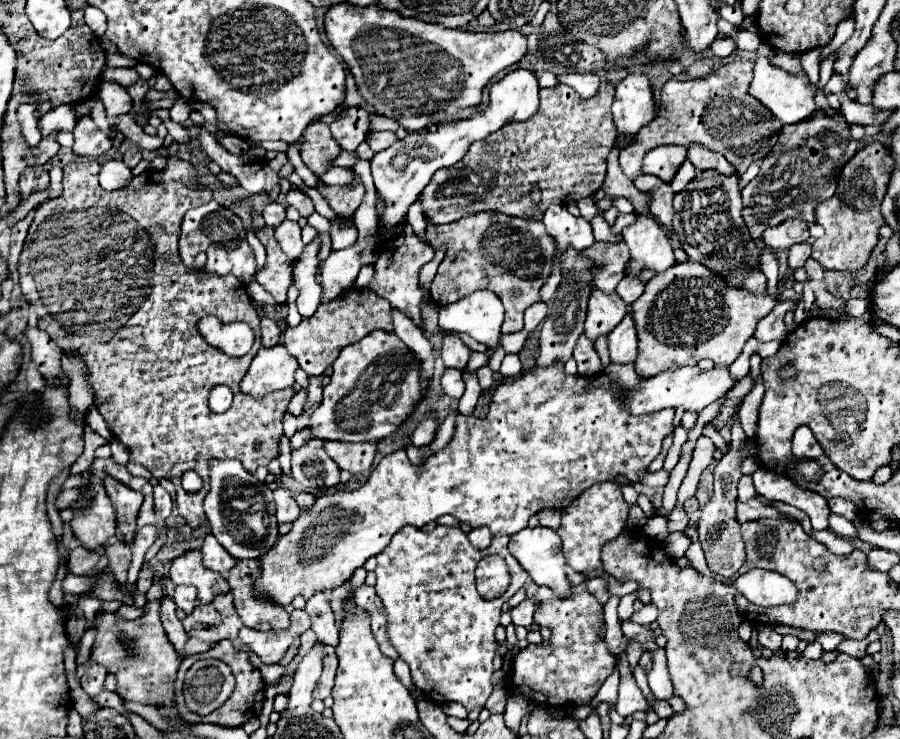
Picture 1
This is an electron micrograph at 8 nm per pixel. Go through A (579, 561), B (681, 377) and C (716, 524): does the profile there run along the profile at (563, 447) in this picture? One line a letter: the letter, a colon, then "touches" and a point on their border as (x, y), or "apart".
A: touches (583, 491)
B: touches (624, 406)
C: apart

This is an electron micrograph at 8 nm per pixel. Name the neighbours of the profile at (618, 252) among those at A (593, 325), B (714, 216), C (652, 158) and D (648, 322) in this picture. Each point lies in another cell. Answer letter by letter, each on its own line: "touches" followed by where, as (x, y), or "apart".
A: touches (603, 291)
B: apart
C: apart
D: apart

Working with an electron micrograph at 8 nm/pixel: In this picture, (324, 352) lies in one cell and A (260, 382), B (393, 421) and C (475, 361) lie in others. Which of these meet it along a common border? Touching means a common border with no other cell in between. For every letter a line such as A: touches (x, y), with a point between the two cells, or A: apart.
A: touches (290, 354)
B: touches (359, 340)
C: apart

